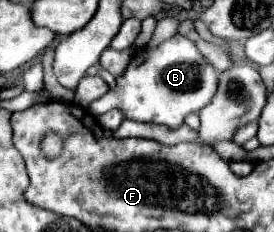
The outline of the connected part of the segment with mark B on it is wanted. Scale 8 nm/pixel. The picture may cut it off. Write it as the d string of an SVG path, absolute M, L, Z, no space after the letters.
M174 35L160 47L146 51L144 55L136 55L126 73L116 79L116 87L112 87L100 99L92 101L88 111L92 115L102 115L106 111L118 109L124 113L126 119L132 121L180 127L186 115L200 111L212 99L216 85L218 73L198 53L196 45L182 35Z

